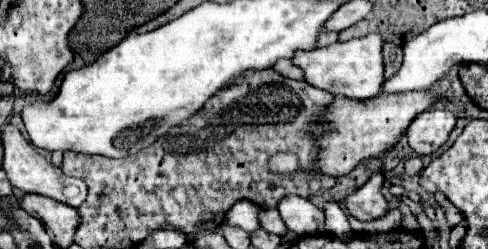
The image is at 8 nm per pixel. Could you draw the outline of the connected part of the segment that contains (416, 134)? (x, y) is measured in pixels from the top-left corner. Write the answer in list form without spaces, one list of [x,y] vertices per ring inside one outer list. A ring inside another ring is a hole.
[[[428,109],[410,123],[406,137],[410,147],[418,155],[430,155],[448,141],[448,135],[454,129],[454,125],[454,113],[446,109]]]

